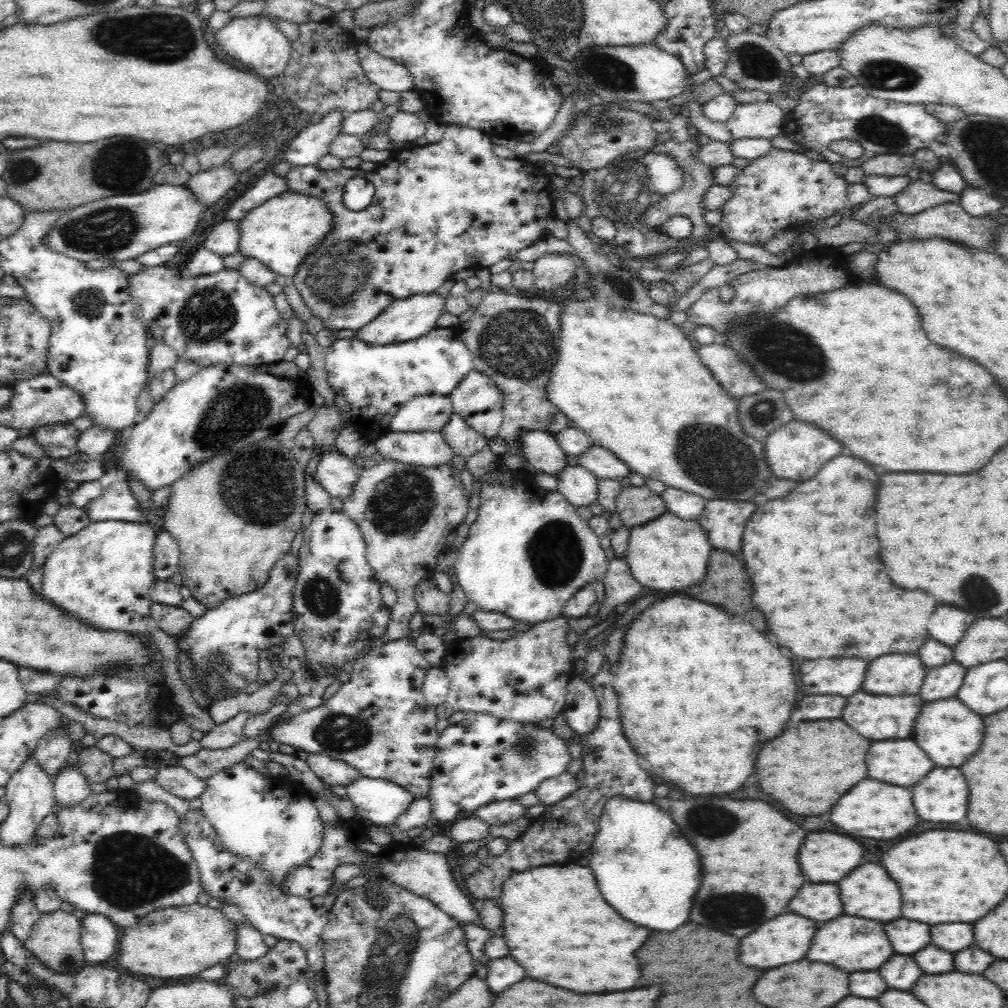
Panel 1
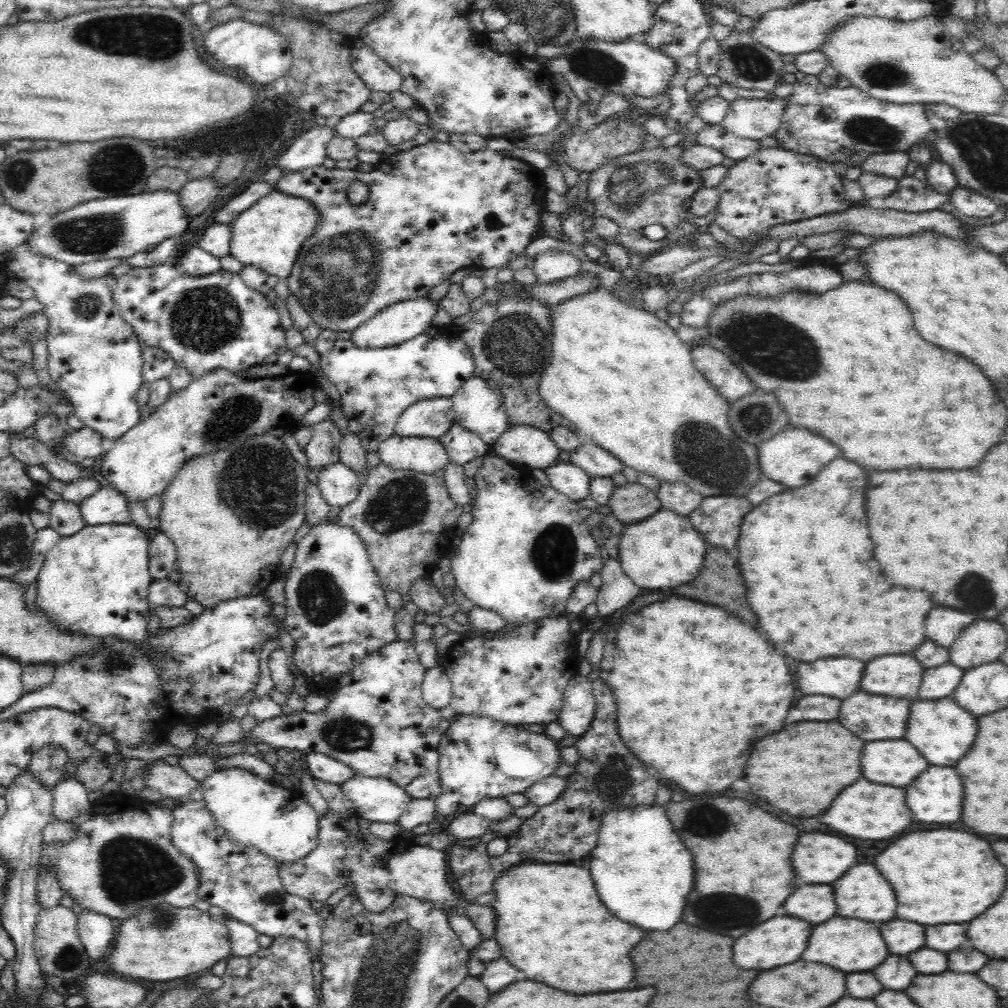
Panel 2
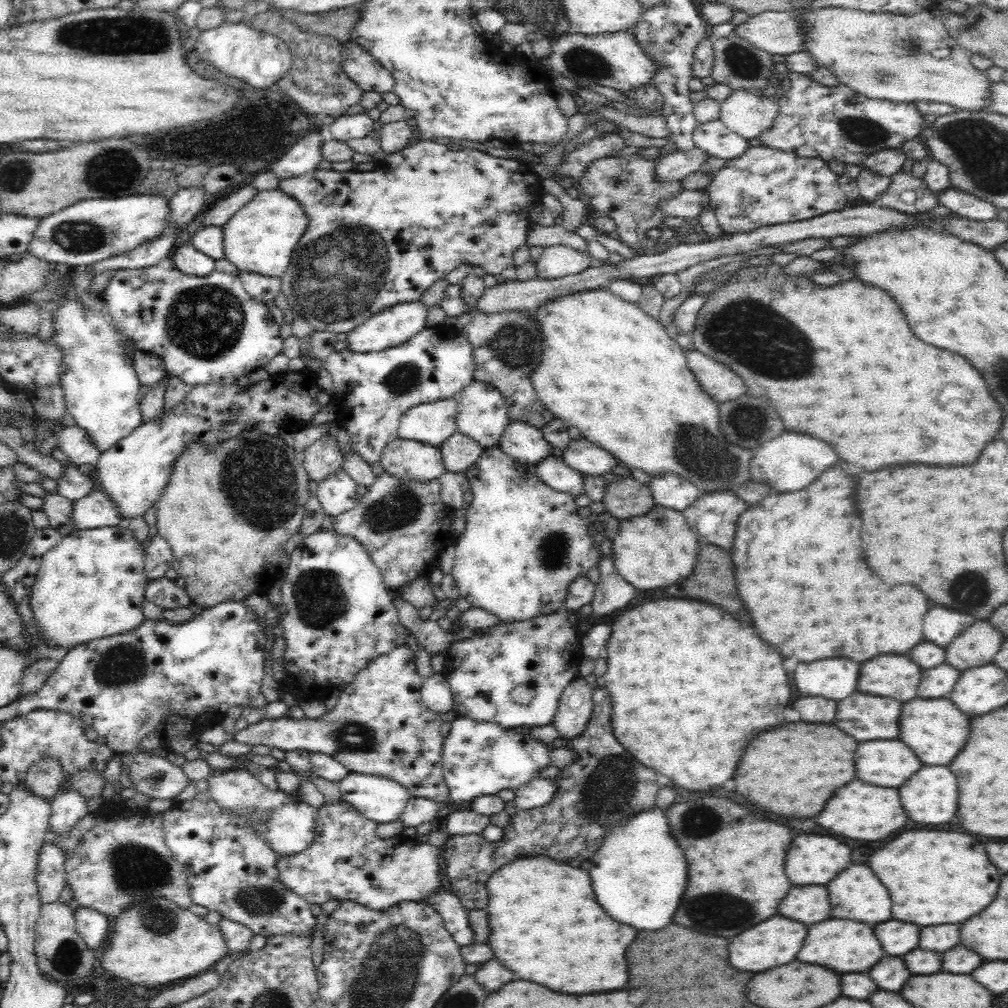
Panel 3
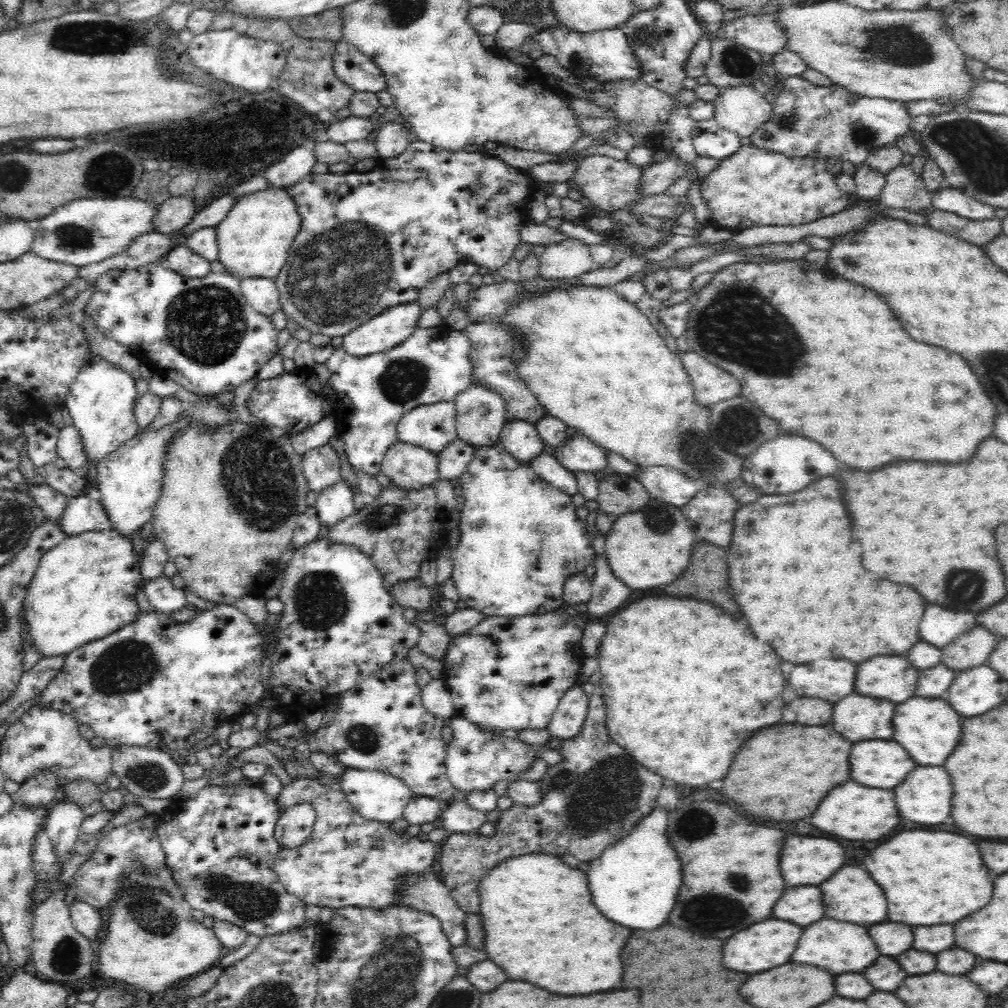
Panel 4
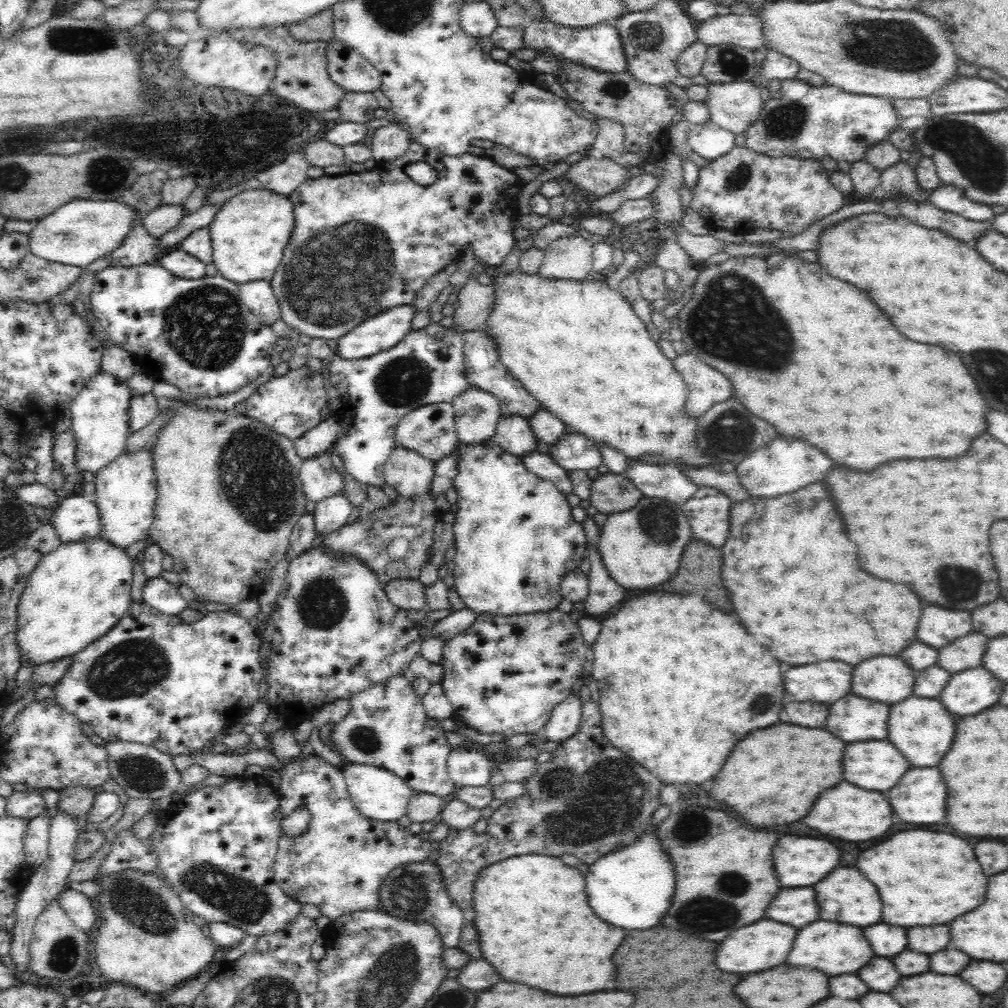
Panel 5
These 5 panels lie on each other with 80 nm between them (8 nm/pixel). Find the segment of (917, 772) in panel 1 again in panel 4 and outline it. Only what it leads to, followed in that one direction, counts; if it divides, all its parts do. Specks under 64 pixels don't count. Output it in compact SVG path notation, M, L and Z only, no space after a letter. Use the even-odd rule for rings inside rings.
M894 740L858 742L850 752L850 778L858 784L892 790L916 768L906 750Z

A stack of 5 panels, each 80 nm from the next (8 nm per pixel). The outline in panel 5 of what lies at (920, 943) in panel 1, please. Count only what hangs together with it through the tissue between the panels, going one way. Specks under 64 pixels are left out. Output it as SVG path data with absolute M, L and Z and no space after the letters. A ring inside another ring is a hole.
M874 924L864 928L864 938L870 942L870 948L876 956L896 956L906 946L906 930L890 924Z

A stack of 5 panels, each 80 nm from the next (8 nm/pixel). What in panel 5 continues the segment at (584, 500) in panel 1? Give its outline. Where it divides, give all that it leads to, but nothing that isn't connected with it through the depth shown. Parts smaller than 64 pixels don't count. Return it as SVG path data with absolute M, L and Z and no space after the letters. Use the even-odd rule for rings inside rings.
M537 451L526 452L520 456L522 464L534 474L542 477L544 480L549 480L556 485L563 493L571 492L570 477L568 473L556 464L550 455Z

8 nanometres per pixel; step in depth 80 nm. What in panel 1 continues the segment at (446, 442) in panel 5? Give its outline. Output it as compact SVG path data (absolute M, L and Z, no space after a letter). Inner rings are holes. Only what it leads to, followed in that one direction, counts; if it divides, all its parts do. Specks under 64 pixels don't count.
M418 396L398 409L389 427L395 433L441 432L453 414L446 396Z

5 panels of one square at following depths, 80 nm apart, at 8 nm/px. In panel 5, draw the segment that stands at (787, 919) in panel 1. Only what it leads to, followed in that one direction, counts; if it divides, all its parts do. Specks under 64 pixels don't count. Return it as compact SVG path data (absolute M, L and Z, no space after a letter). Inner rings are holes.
M758 920L754 924L738 928L720 942L716 952L716 966L724 972L734 972L734 974L754 974L778 966L786 960L792 948L794 934L796 930L792 926L778 924L774 920Z

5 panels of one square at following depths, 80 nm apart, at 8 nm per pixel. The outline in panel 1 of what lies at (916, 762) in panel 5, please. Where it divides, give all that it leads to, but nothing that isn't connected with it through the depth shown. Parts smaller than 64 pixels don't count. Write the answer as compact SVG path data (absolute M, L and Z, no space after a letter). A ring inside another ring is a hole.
M954 698L922 704L912 730L914 742L928 754L934 766L942 766L942 768L948 766L958 768L960 764L964 764L964 760L968 760L968 756L972 756L972 752L976 752L976 748L980 746L982 734L984 734L982 718Z

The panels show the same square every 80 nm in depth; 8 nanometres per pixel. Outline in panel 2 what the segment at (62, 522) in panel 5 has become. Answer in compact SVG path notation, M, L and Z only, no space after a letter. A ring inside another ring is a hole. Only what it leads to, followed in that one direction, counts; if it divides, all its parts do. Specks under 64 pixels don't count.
M100 486L92 496L78 504L84 526L130 523L130 507L122 493L110 486Z

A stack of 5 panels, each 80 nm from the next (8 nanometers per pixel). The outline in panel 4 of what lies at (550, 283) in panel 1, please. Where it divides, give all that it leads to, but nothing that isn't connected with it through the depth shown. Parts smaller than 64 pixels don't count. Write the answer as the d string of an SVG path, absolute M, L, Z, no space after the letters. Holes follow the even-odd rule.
M566 238L543 247L539 276L545 280L580 278L590 271L592 264L589 245L576 238Z

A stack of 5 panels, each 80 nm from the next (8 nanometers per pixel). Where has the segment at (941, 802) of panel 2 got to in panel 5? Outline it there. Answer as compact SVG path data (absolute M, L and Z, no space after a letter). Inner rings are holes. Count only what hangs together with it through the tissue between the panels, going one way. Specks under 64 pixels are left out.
M912 768L890 790L892 810L908 824L938 824L946 814L946 784L936 768Z

